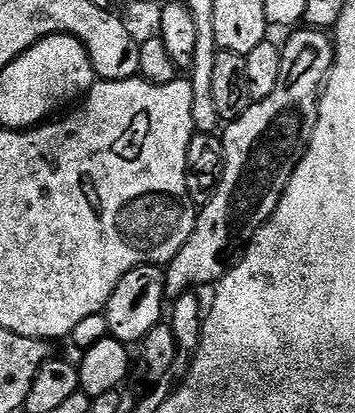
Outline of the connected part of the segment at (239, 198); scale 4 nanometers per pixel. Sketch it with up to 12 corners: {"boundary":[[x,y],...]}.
{"boundary":[[326,30],[222,132],[223,175],[166,264],[168,296],[218,284],[311,146],[335,63]]}

